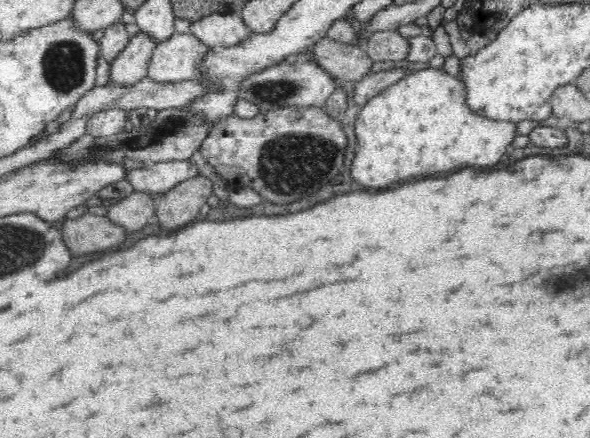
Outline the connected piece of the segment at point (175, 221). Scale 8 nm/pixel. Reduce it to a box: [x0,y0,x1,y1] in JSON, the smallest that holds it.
[155,175,213,231]

